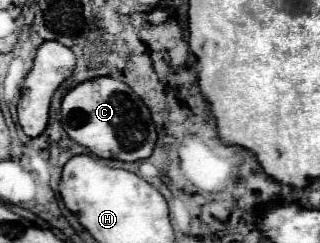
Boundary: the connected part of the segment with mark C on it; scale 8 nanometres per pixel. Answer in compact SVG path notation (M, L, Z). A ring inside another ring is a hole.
M113 77L89 79L69 89L61 101L61 125L75 143L87 147L101 159L147 159L157 141L153 119L141 97L137 97L129 85Z

